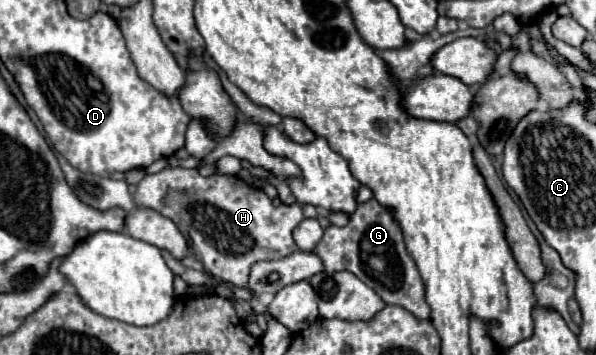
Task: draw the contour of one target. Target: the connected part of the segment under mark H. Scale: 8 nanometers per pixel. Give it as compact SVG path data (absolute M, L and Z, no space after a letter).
M168 166L158 174L150 174L150 176L142 178L142 182L136 188L134 202L136 202L136 206L154 208L162 216L174 220L174 224L180 228L180 232L188 240L190 254L194 254L198 260L202 260L202 266L212 276L216 276L218 280L230 282L238 288L246 286L248 272L254 262L278 260L278 258L288 256L290 252L298 250L298 246L294 244L294 238L292 238L292 230L304 218L300 204L274 206L272 200L260 188L250 186L248 182L244 182L238 176L214 174L214 176L204 178L204 176L200 176L200 172L196 168L188 170L188 168L170 168Z

